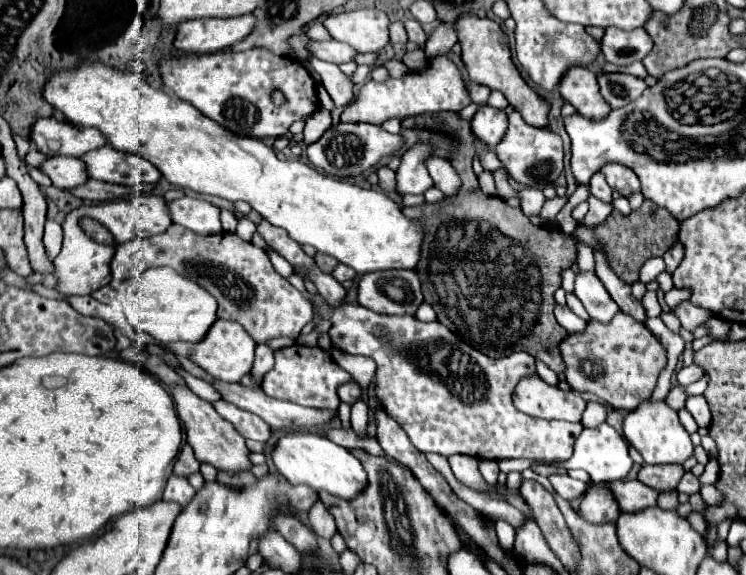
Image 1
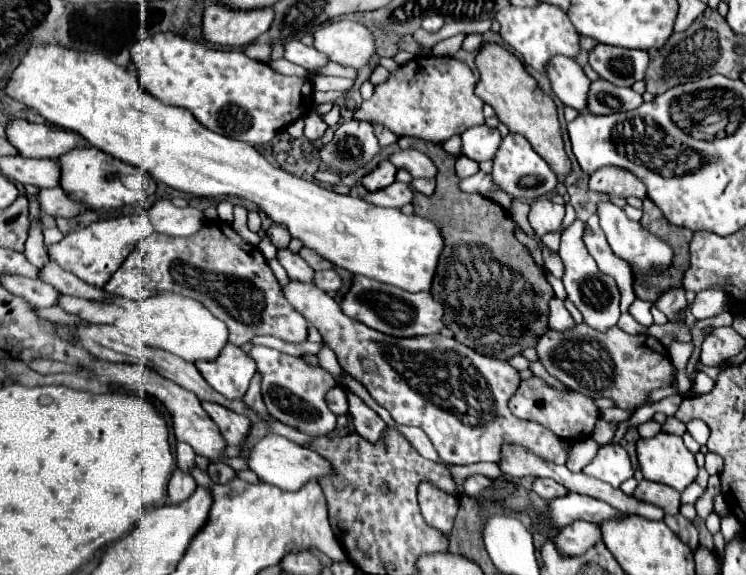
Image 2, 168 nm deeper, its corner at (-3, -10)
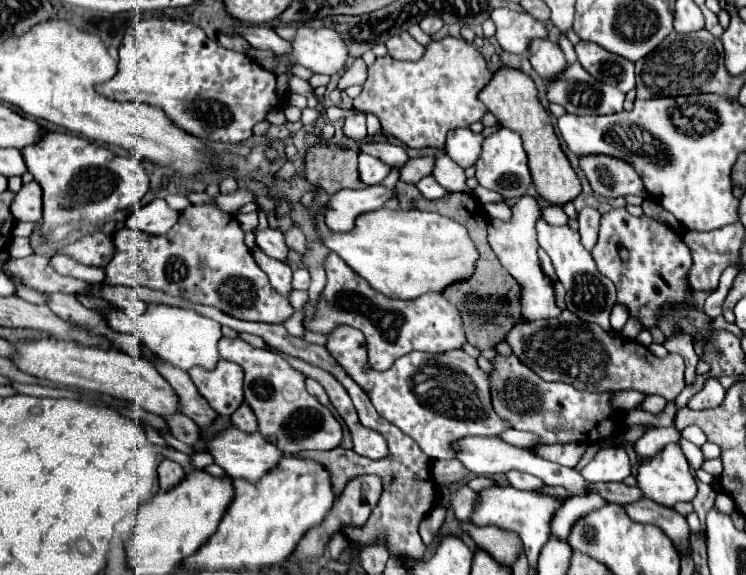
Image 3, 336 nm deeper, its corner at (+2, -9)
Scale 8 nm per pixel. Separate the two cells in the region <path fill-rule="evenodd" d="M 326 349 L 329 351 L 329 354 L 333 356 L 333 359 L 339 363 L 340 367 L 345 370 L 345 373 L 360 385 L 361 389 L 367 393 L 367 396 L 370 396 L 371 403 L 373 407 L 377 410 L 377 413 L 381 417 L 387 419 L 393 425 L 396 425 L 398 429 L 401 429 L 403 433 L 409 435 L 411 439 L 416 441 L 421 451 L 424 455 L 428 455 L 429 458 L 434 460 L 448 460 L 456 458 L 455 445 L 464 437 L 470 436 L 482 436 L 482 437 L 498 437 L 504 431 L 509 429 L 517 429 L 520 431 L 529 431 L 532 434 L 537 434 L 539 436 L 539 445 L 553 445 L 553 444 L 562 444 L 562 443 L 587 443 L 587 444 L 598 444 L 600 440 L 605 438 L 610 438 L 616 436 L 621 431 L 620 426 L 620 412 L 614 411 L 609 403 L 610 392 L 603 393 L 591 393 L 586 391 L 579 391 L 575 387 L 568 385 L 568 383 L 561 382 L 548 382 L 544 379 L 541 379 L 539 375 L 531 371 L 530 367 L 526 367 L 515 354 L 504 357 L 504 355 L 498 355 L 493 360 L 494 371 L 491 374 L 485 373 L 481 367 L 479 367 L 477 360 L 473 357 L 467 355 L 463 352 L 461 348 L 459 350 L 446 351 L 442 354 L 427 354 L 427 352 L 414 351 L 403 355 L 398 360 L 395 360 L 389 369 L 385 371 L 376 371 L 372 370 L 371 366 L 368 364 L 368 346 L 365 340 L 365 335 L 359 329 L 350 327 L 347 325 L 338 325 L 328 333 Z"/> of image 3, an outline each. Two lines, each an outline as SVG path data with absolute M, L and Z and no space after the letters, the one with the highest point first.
M341 324L326 337L329 354L370 396L377 413L409 435L433 461L455 459L455 445L464 437L498 437L512 429L493 409L488 373L461 348L442 354L414 351L395 360L389 369L376 371L368 364L367 342L359 329Z
M515 354L498 355L493 360L494 371L488 374L492 406L499 418L511 423L512 429L529 431L539 436L539 445L562 443L598 444L600 440L616 436L621 431L620 412L614 411L609 403L610 392L591 393L579 391L568 383L548 382L526 367Z

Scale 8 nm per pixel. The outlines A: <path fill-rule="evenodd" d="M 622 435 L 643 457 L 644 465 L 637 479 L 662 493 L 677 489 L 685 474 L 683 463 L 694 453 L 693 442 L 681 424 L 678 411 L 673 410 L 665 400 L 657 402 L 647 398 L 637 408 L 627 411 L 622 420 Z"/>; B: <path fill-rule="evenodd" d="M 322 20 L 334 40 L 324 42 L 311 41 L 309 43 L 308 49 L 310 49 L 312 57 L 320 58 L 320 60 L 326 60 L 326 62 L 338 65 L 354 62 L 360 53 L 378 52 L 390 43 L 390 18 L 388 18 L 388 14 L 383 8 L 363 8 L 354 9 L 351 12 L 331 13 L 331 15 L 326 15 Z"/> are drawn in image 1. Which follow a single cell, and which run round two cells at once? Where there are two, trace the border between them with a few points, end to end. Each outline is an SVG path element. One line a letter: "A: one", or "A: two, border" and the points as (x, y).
A: two, border (682, 463), (663, 463), (644, 464)
B: two, border (334, 40), (345, 41), (359, 53)

